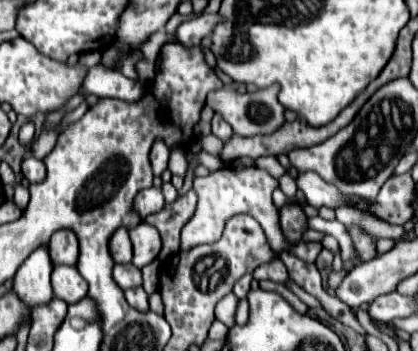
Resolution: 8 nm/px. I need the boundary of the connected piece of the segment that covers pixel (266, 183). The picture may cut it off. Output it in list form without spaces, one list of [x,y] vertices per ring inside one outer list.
[[[224,166],[216,172],[210,172],[208,176],[202,178],[194,178],[194,192],[198,194],[198,206],[194,216],[186,222],[186,226],[182,228],[180,234],[180,250],[192,250],[194,246],[200,244],[212,244],[216,242],[222,232],[224,232],[224,224],[236,216],[236,214],[248,214],[252,218],[256,218],[260,222],[260,226],[264,228],[268,242],[272,246],[272,250],[276,252],[290,252],[294,256],[298,256],[304,262],[316,262],[316,256],[322,250],[320,242],[306,242],[300,240],[298,244],[292,244],[280,230],[280,210],[274,206],[272,202],[272,192],[278,188],[278,180],[272,178],[266,170],[262,168],[232,168],[232,166]]]

